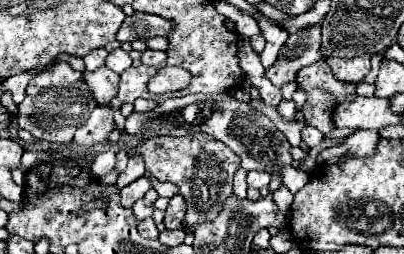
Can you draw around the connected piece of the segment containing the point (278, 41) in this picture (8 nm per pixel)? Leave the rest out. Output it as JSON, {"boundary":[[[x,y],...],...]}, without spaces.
{"boundary":[[[267,17],[259,19],[259,27],[261,27],[261,33],[263,33],[265,41],[267,41],[267,45],[265,45],[263,53],[261,53],[261,63],[263,63],[265,69],[269,69],[273,65],[273,61],[277,59],[277,53],[279,53],[281,45],[287,41],[289,33],[279,25],[273,25]]]}

